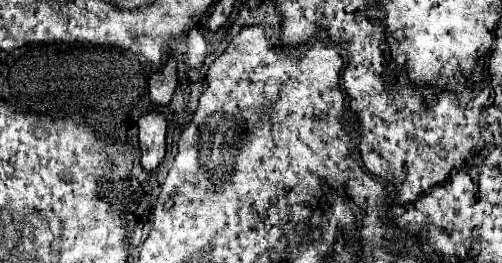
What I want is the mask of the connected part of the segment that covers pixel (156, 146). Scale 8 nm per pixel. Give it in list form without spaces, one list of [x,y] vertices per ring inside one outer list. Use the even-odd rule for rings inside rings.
[[[148,111],[138,119],[138,139],[140,139],[140,163],[146,171],[160,165],[166,153],[166,117],[158,111]]]

